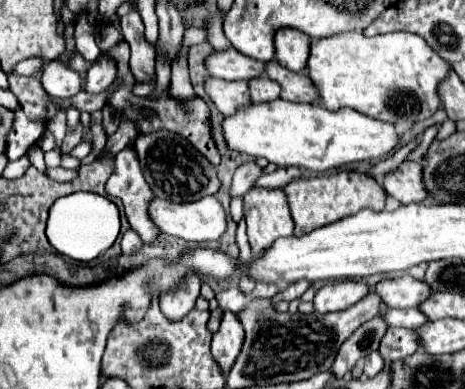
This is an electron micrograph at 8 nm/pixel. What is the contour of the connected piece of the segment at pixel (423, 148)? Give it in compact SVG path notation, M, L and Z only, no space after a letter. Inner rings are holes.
M431 126L429 127L421 136L420 138L420 144L409 157L407 157L405 160L407 161L416 161L418 159L421 159L423 155L427 152L427 149L429 148L429 145L432 143L433 139L435 139L439 128L437 126Z

